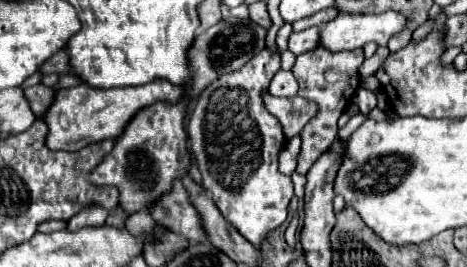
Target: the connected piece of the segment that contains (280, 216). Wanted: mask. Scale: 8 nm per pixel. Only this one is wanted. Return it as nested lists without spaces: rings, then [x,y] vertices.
[[[261,49],[241,69],[205,87],[187,127],[191,151],[205,177],[205,189],[213,195],[223,217],[253,245],[259,245],[267,231],[285,221],[293,197],[291,177],[279,171],[279,151],[287,139],[279,119],[263,105],[263,93],[279,67],[279,51]]]

